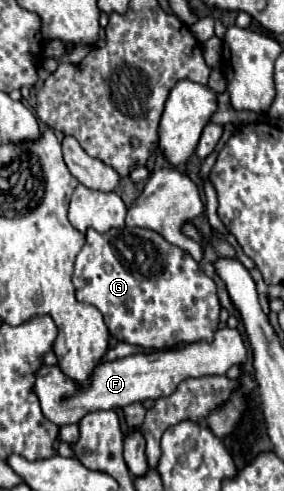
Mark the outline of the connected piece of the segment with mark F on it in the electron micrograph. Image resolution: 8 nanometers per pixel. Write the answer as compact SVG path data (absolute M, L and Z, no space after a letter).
M223 327L213 335L213 341L191 343L181 351L161 351L161 353L135 353L111 363L97 365L93 369L89 385L81 387L71 377L67 377L59 367L41 367L37 373L35 391L41 401L43 415L55 425L63 427L69 423L77 423L81 417L93 411L109 411L123 409L125 405L157 399L171 395L177 389L181 379L189 377L205 377L205 375L225 375L231 365L241 365L247 359L247 347L237 329Z

